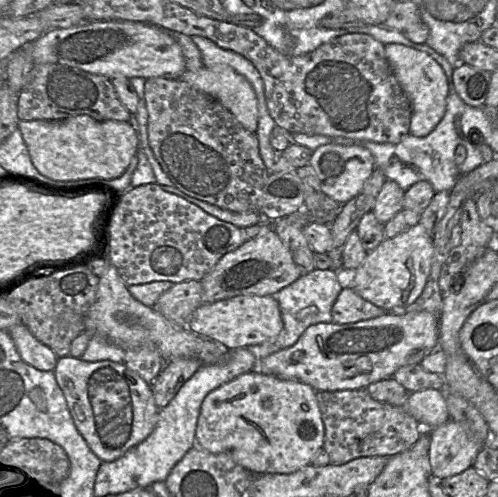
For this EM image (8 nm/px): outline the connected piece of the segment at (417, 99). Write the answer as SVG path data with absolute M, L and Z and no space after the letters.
M398 43L385 44L384 50L389 65L411 104L409 132L417 137L427 136L442 120L446 111L449 90L446 75L441 66L425 52Z

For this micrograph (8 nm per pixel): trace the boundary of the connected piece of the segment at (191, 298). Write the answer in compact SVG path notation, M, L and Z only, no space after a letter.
M185 281L163 293L152 308L178 326L188 328L192 314L201 305L201 297L201 282Z

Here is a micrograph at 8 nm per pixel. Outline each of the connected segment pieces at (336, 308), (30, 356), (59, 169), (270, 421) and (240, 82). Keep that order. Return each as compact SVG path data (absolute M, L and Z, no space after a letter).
M351 287L339 293L332 307L335 324L349 324L369 320L385 314L385 310L359 296Z
M15 325L7 331L13 340L21 359L39 371L53 371L57 355L39 342L24 325Z
M88 115L62 120L19 121L20 131L34 167L54 181L119 178L138 151L138 135L130 122L97 121Z
M256 369L210 392L203 400L196 445L210 453L227 453L256 473L289 474L310 465L324 444L324 423L317 391L298 380L267 375Z
M228 66L203 67L198 71L185 71L182 79L210 95L227 108L250 132L258 126L258 103L249 81Z

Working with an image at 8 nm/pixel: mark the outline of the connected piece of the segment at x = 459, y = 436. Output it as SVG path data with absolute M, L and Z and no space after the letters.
M449 419L430 432L429 459L431 477L440 481L471 467L482 449L469 438L464 427Z

